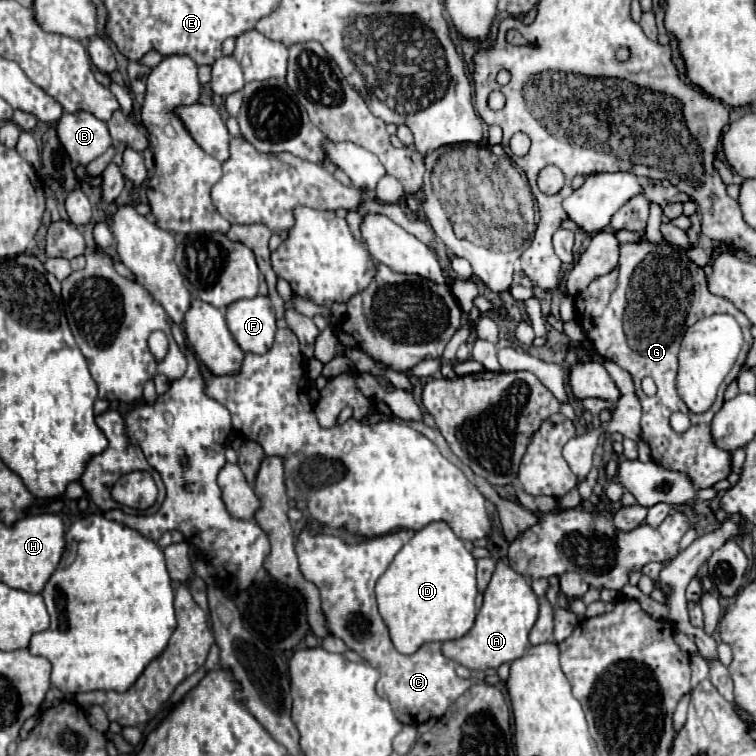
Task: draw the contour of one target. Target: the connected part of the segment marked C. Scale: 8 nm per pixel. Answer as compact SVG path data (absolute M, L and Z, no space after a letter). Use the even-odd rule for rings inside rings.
M305 525L295 541L295 553L303 577L319 587L321 611L329 635L343 639L347 649L359 653L381 673L377 695L391 703L395 717L403 725L417 727L431 717L441 717L471 687L471 681L455 673L455 661L443 655L439 643L427 643L427 647L421 647L415 655L401 655L395 651L387 625L377 611L375 583L411 537L411 529L399 529L359 543L347 543L335 535L311 533L311 527Z

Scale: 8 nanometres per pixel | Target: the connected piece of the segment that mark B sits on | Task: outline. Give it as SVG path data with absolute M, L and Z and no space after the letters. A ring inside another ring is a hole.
M63 113L55 127L63 149L75 165L87 165L111 147L107 123L91 113Z

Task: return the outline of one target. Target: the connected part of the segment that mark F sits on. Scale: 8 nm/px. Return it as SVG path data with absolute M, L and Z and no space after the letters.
M253 297L231 303L225 319L233 339L245 353L267 353L277 333L275 309L269 297Z

